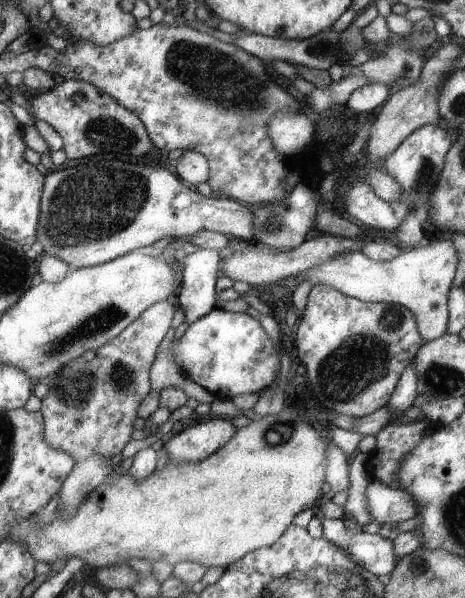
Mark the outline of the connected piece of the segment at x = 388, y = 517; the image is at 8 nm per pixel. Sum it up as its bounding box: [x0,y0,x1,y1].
[365,480,418,526]

